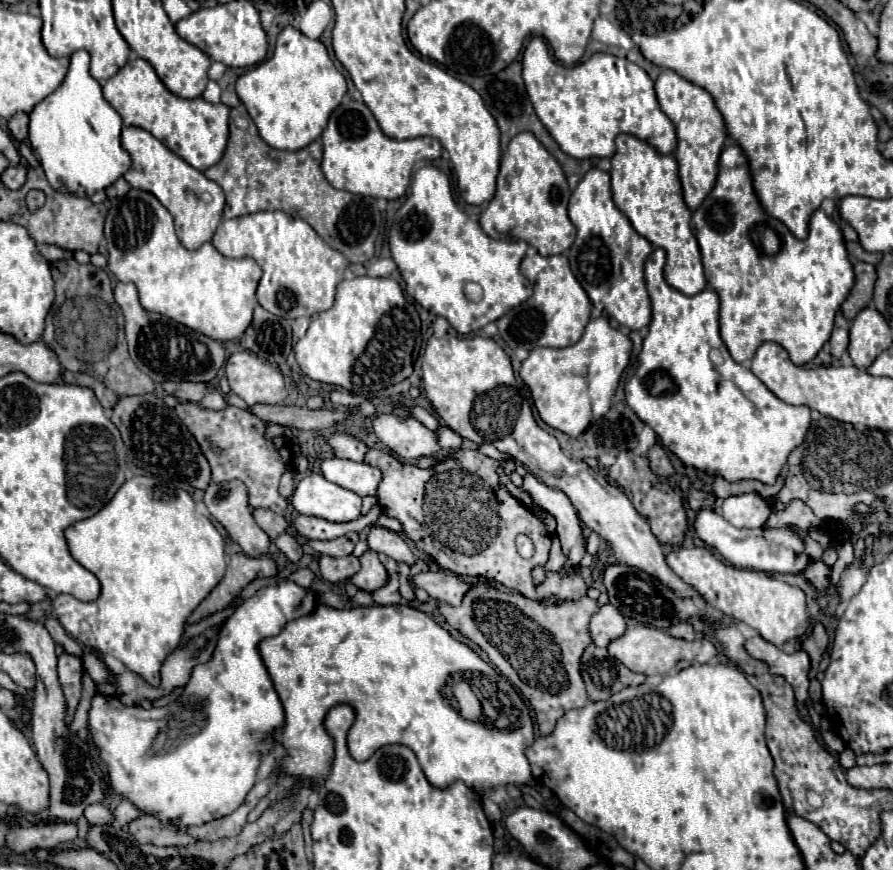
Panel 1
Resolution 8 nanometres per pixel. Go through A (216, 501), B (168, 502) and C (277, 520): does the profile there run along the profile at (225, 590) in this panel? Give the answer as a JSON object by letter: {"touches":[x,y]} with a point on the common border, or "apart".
{"A":{"touches":[251,556]},"B":{"touches":[211,590]},"C":"apart"}

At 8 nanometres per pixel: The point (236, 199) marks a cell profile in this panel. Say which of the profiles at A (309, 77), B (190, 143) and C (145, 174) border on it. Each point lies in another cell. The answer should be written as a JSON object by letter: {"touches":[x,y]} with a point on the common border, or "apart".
{"A":{"touches":[278,148]},"B":{"touches":[224,150]},"C":{"touches":[220,187]}}

